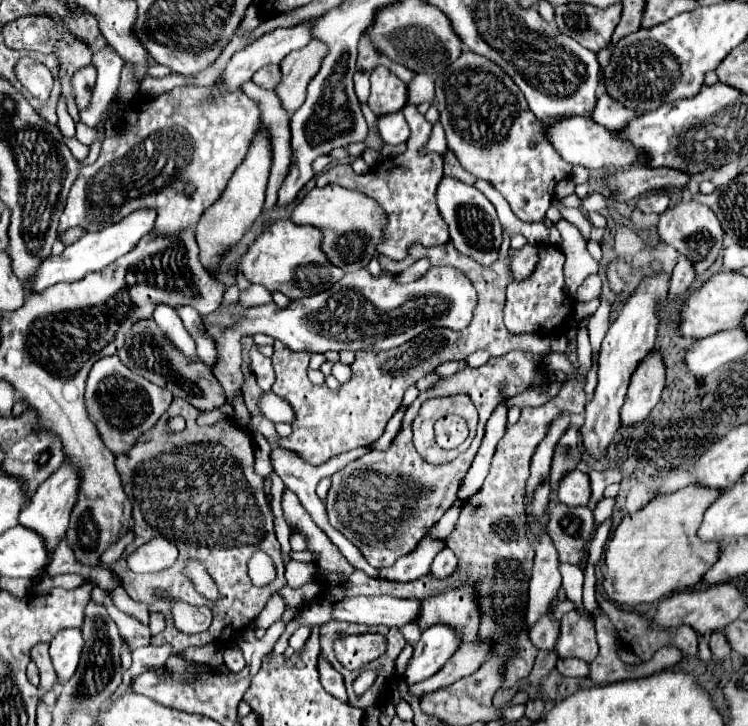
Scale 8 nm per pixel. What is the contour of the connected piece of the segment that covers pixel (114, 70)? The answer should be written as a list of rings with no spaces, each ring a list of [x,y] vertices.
[[[107,45],[93,55],[93,65],[97,67],[97,85],[93,91],[93,105],[85,109],[85,113],[81,113],[81,121],[87,127],[95,127],[101,119],[101,113],[109,105],[109,101],[115,99],[119,79],[121,79],[123,59],[117,55],[113,47]]]

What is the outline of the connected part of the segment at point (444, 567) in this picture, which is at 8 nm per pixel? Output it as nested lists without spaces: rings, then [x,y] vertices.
[[[451,549],[439,551],[431,563],[431,575],[437,579],[445,579],[449,577],[453,571],[457,569],[457,557]]]

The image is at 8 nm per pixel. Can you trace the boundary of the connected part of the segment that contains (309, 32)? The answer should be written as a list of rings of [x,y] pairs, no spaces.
[[[305,19],[305,21],[301,21],[299,25],[289,27],[289,29],[279,27],[279,29],[271,31],[271,33],[265,33],[265,35],[259,37],[253,45],[245,47],[243,51],[239,51],[239,53],[235,53],[235,55],[231,57],[231,61],[227,63],[225,73],[223,73],[223,77],[221,77],[221,83],[227,85],[229,89],[237,89],[237,87],[241,87],[245,81],[249,81],[251,75],[253,75],[257,69],[261,69],[263,65],[269,65],[269,63],[277,63],[277,65],[279,65],[279,61],[283,61],[285,55],[289,55],[289,53],[295,51],[295,49],[303,49],[311,39],[313,39],[313,19]]]

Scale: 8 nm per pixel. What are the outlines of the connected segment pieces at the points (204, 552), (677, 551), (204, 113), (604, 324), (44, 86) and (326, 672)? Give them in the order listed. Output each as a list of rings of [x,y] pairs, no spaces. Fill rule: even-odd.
[[[175,397],[161,421],[157,421],[157,425],[145,433],[137,445],[133,445],[129,457],[115,459],[123,489],[133,505],[133,531],[137,539],[125,549],[121,559],[107,565],[107,569],[119,577],[121,585],[133,601],[149,605],[153,613],[159,611],[169,615],[169,605],[159,603],[151,595],[151,589],[155,587],[161,587],[173,597],[191,605],[207,605],[213,611],[211,627],[197,635],[181,635],[177,629],[171,629],[171,619],[167,619],[167,629],[153,637],[153,645],[171,643],[175,655],[189,645],[207,645],[217,641],[219,631],[227,623],[239,633],[263,611],[267,599],[285,587],[285,565],[281,563],[279,543],[273,533],[273,513],[265,495],[265,477],[255,473],[253,467],[255,449],[251,431],[233,423],[233,419],[223,419],[215,425],[197,425],[199,415],[199,409],[193,409],[193,405],[189,405],[185,399]],[[175,415],[181,415],[187,421],[187,429],[183,433],[171,433],[169,429],[169,419]],[[155,537],[165,537],[177,545],[179,557],[175,565],[159,573],[133,575],[125,561],[127,555]],[[257,549],[271,555],[277,569],[277,583],[269,583],[265,587],[255,587],[251,583],[247,575],[247,561]],[[187,557],[197,557],[203,561],[219,587],[219,601],[211,603],[201,597],[193,589],[191,581],[181,575]]]
[[[687,485],[673,493],[655,495],[643,509],[627,513],[607,543],[607,571],[603,581],[607,597],[625,605],[653,603],[701,581],[719,559],[721,541],[703,541],[697,529],[703,513],[719,495],[721,489],[715,487]]]
[[[197,85],[175,87],[171,93],[155,97],[155,101],[151,99],[147,103],[141,103],[137,107],[137,113],[139,125],[133,129],[125,129],[123,135],[117,139],[105,139],[99,159],[93,165],[81,169],[63,209],[59,231],[65,231],[69,227],[83,227],[87,231],[101,229],[105,225],[111,225],[113,221],[119,221],[121,217],[125,217],[125,213],[131,213],[133,209],[141,207],[157,209],[157,221],[153,227],[153,233],[157,235],[175,233],[179,229],[195,225],[203,209],[213,205],[221,197],[233,171],[245,159],[253,137],[263,125],[257,101],[249,99],[242,89],[229,91]],[[165,99],[175,99],[173,113],[169,117],[165,117]],[[183,181],[195,183],[197,191],[193,193],[193,197],[185,197]]]
[[[601,299],[601,305],[599,309],[591,315],[589,323],[587,323],[587,329],[589,329],[589,337],[591,337],[591,345],[593,345],[593,361],[597,359],[599,355],[599,345],[609,329],[609,311],[611,311],[611,303],[607,299]]]
[[[23,57],[17,63],[17,77],[29,89],[31,95],[35,95],[39,101],[47,101],[53,87],[53,77],[43,63],[31,57]]]
[[[319,657],[319,675],[321,675],[321,685],[327,693],[331,693],[333,697],[337,697],[339,701],[347,703],[347,691],[343,685],[343,677],[341,673],[337,673],[323,657]]]

